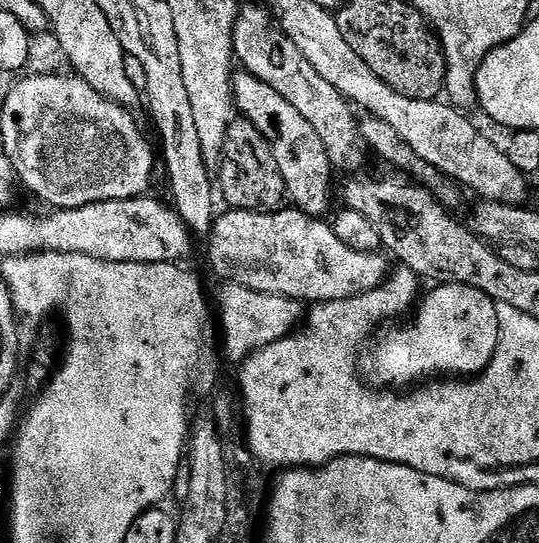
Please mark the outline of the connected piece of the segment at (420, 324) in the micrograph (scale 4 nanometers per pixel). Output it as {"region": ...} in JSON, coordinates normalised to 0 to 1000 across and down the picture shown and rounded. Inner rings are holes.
{"region":[[[816,523],[794,547],[776,560],[779,576],[759,604],[735,604],[690,648],[690,685],[712,711],[764,711],[788,696],[809,696],[814,685],[831,696],[876,696],[904,678],[920,652],[920,637],[931,610],[931,589],[924,567],[913,562],[915,547],[892,543],[891,552],[868,552],[861,560],[861,545],[878,543],[879,532],[870,523]]]}

